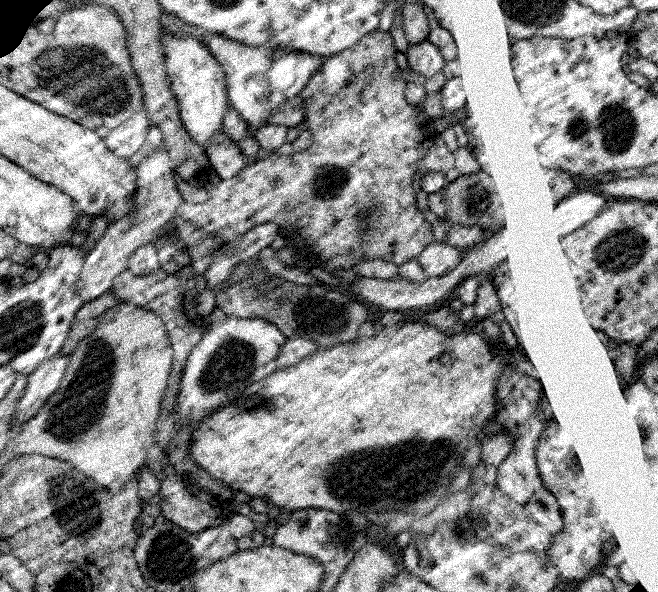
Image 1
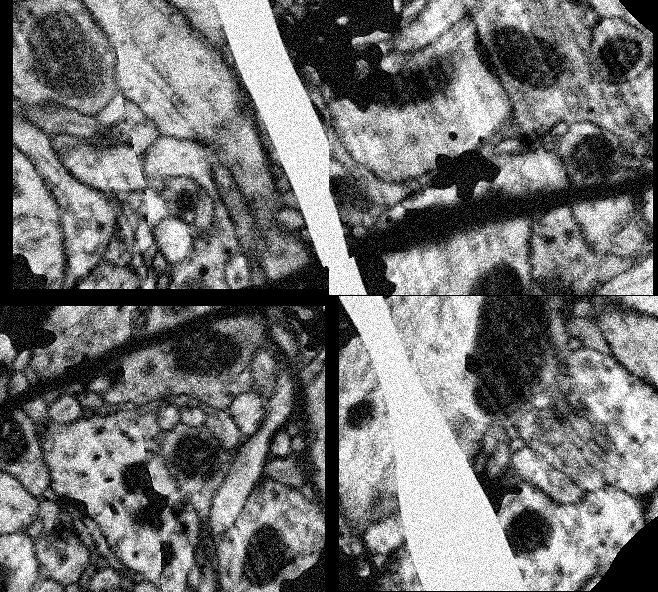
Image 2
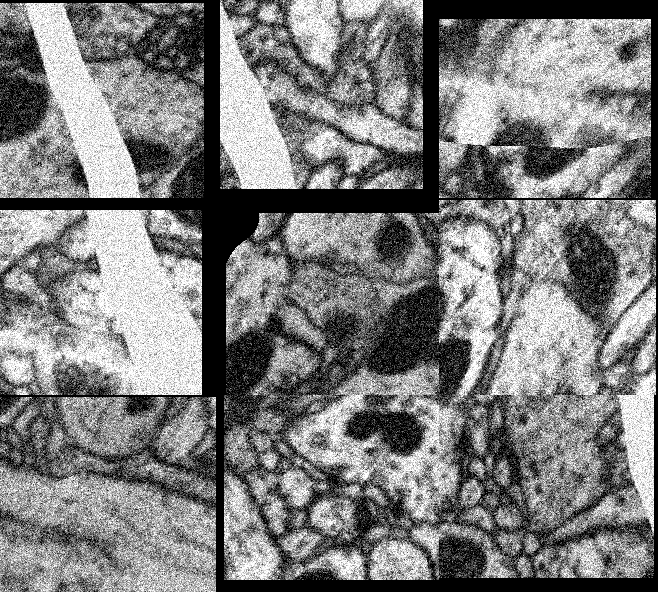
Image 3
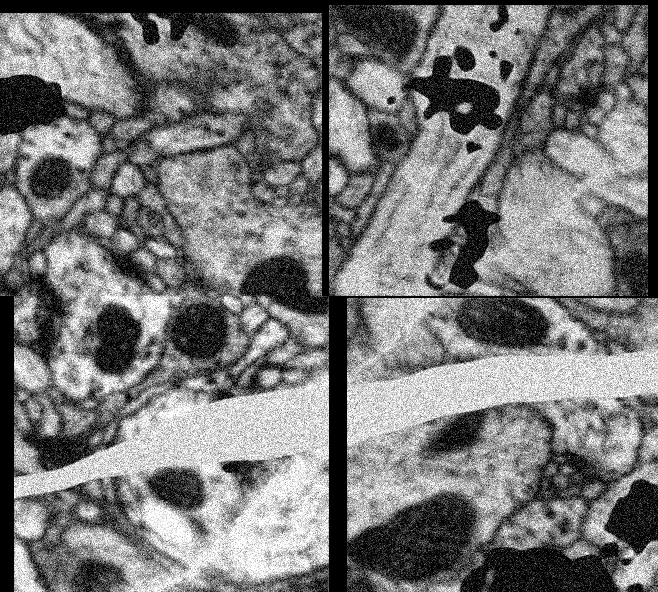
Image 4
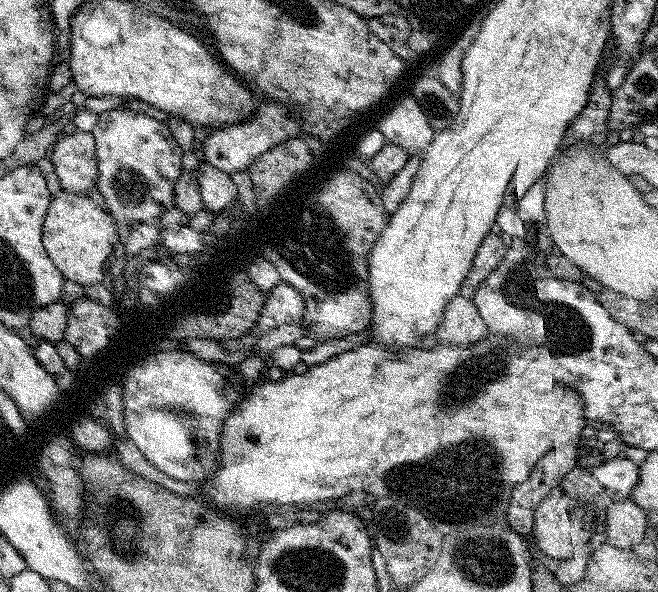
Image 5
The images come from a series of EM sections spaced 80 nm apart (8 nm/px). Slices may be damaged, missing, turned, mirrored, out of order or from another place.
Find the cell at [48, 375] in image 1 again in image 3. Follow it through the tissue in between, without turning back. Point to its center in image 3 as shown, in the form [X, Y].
[636, 320]

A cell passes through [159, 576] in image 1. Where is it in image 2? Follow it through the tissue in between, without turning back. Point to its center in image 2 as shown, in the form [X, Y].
[590, 155]

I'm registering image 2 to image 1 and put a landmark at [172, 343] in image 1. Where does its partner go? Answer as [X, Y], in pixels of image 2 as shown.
[382, 180]

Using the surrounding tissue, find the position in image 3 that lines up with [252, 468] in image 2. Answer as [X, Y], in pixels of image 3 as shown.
[646, 147]

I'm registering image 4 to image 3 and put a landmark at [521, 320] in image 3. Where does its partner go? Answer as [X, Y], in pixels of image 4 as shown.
[599, 306]

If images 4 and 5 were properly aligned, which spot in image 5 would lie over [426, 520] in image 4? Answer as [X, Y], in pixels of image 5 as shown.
[462, 459]

